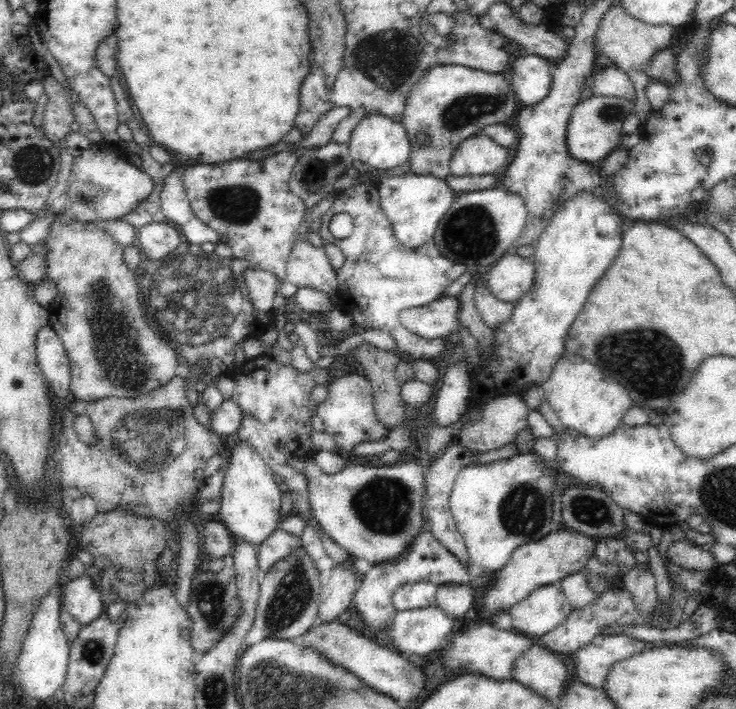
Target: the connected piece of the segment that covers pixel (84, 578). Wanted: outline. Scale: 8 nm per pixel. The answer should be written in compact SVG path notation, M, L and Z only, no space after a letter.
M86 572L61 584L61 605L83 626L94 622L105 610L97 584Z

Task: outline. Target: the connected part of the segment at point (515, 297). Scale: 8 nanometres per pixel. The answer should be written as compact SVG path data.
M508 253L488 267L486 287L496 298L516 303L534 284L534 264L532 258Z

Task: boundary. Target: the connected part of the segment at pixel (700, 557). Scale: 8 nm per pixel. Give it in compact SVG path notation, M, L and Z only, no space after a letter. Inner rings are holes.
M687 540L673 542L667 554L674 564L692 571L711 573L717 566L711 551L703 550L700 545L690 544Z

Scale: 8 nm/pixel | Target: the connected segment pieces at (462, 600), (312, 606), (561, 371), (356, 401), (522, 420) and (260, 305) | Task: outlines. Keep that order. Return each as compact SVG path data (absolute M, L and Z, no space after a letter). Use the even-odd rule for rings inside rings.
M440 584L436 592L436 605L451 618L456 625L458 618L464 618L474 605L478 592L466 584Z
M300 546L292 554L278 560L274 566L270 566L270 570L263 575L254 624L248 630L248 636L244 638L242 648L245 649L264 638L298 641L302 634L318 620L320 595L320 573L309 554L306 554L303 546Z
M565 355L561 358L561 360L555 365L553 368L553 371L551 372L551 375L544 381L543 384L544 389L544 400L547 400L555 413L557 414L559 420L562 422L562 424L565 426L566 429L574 429L576 434L584 434L586 437L590 438L600 438L603 436L606 436L607 434L610 434L615 428L618 428L618 425L623 419L623 416L626 414L626 411L633 406L632 399L628 395L628 391L626 391L626 388L622 388L612 376L606 376L602 370L598 370L598 366L594 366L592 362L588 362L588 360L585 360L584 358L580 358L580 356L572 356L572 355Z
M346 374L332 378L328 384L328 396L316 408L317 416L323 420L326 434L332 436L341 449L335 455L348 456L358 443L384 440L392 428L383 425L375 415L373 389L366 375Z
M510 393L490 398L487 400L486 406L481 408L481 417L473 423L465 424L459 430L456 442L472 452L477 452L477 455L488 452L488 450L502 448L527 430L528 411L529 409L520 395Z
M246 268L244 270L247 296L254 310L258 312L273 311L274 294L280 290L283 280L272 275L272 272Z

